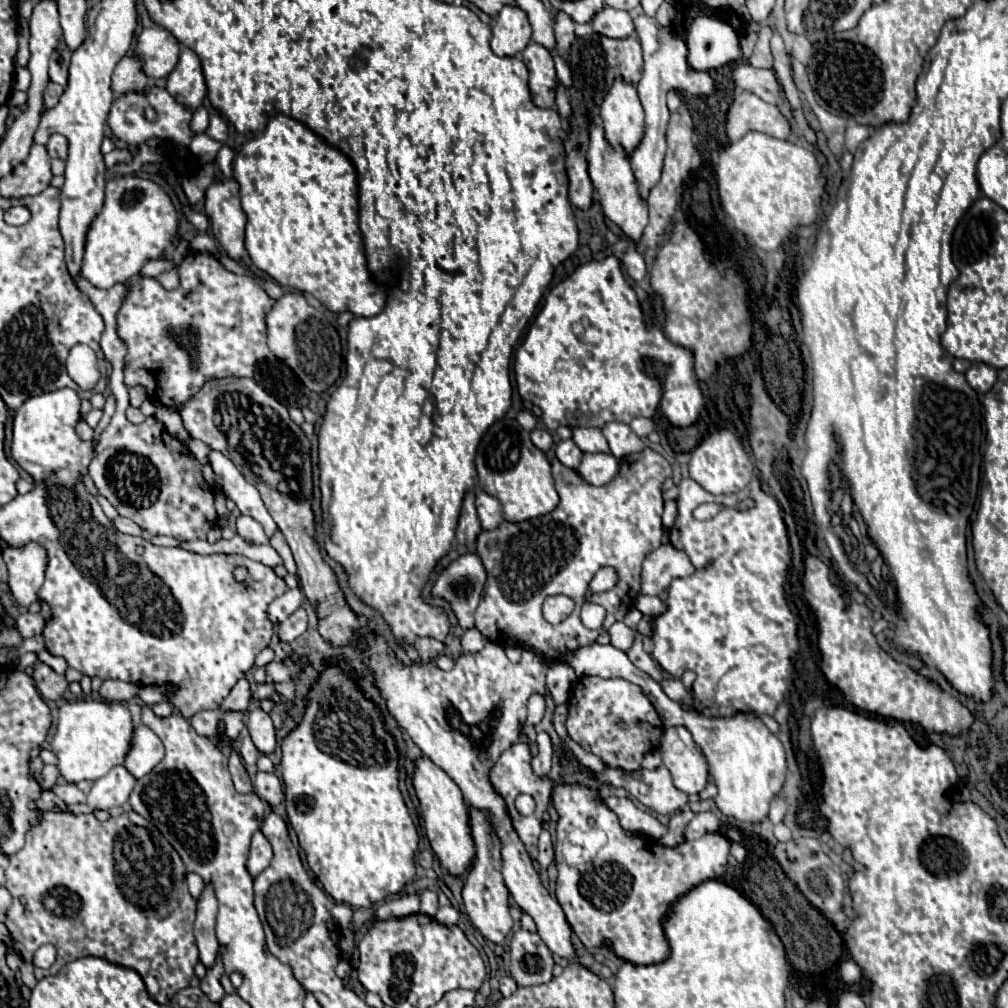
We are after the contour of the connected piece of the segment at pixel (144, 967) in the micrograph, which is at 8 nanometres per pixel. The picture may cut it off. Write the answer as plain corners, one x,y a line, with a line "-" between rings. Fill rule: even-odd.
42,811
40,819
36,825
32,825
26,833
26,843
24,847
14,853
10,857
10,865
6,869
6,889
12,893
14,901
10,905
10,909
6,911
6,927
14,939
14,949
22,955
22,959
26,963
32,963
32,955
34,951
44,945
44,943
52,943
58,949
58,957
56,963
42,971
38,967
34,967
34,975
36,979
42,979
46,975
54,975
62,965
82,959
82,957
102,957
110,963
122,965
122,967
130,967
134,971
140,973
140,977
146,983
146,989
150,993
150,997
162,1005
170,1003
172,995
184,987
188,987
192,975
194,975
194,965
198,963
198,947
196,947
196,939
194,939
194,921
196,921
196,903
188,893
186,887
186,871
182,865
182,859
178,857
178,853
172,849
172,845
158,833
158,829
144,819
142,815
130,811
130,813
122,813
120,817
110,817
108,821
100,821
94,815
72,815
72,813
62,813
62,811

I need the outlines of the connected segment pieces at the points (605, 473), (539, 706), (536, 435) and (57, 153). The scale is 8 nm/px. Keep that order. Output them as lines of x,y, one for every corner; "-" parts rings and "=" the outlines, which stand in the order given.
584,453
578,473
592,485
606,485
618,473
618,459
610,453
=
532,695
530,701
528,701
528,719
526,719
526,725
536,727
542,721
542,715
544,715
544,697
=
534,429
534,431
530,431
530,437
532,437
532,443
534,443
538,449
542,449
542,451
548,451
548,449
552,447
552,437
550,437
550,433
544,431
544,429
=
54,133
54,135
50,135
50,139
48,139
48,143
46,143
46,149
48,149
48,155
50,155
50,157
66,159
66,153
68,153
68,141
66,141
62,135

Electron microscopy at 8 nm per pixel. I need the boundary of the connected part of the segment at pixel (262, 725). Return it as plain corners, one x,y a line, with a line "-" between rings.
260,707
250,711
248,723
246,723
250,737
260,753
274,753
276,749
276,729
272,725
272,719
268,713
264,713

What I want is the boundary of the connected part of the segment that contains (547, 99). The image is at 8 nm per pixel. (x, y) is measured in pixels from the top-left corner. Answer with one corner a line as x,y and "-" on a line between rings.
530,41
528,47
522,51
522,61
530,71
530,91
532,91
532,99
538,107
556,107
556,69
554,69
554,59
552,53
542,47
540,43

